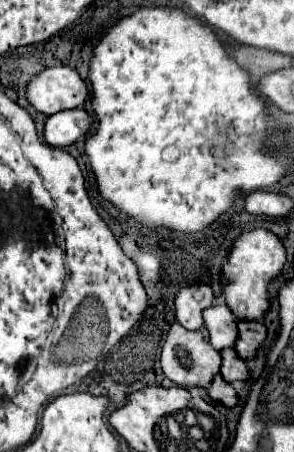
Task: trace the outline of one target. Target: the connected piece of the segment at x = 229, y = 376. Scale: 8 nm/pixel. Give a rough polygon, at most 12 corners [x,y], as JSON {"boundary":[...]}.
{"boundary":[[222,349],[224,381],[248,379],[244,361],[234,349]]}

